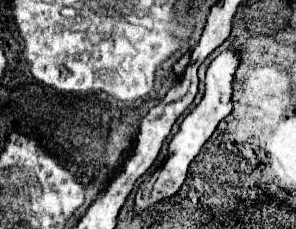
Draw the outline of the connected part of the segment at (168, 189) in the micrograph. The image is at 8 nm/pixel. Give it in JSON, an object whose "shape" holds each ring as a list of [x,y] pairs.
{"shape":[[[221,52],[207,68],[207,80],[205,80],[205,94],[203,100],[183,118],[179,132],[171,138],[169,142],[169,154],[167,154],[167,162],[163,162],[161,168],[157,168],[147,182],[143,182],[139,186],[139,192],[135,196],[135,212],[143,212],[149,206],[157,204],[163,198],[169,198],[173,194],[177,194],[177,190],[183,186],[185,178],[187,178],[187,170],[191,160],[199,154],[199,150],[203,148],[203,144],[209,140],[209,136],[213,134],[213,130],[217,128],[217,124],[231,114],[231,82],[233,82],[233,74],[235,68],[239,64],[239,58],[233,52]]]}

